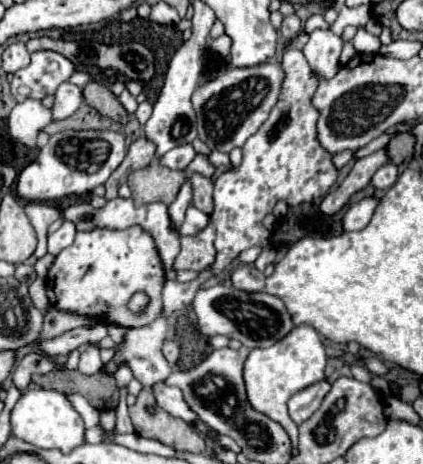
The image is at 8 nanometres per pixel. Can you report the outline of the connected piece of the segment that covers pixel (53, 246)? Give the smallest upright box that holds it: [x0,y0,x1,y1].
[47,220,77,256]

